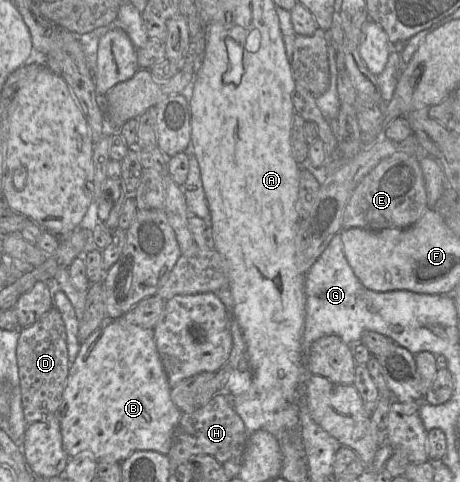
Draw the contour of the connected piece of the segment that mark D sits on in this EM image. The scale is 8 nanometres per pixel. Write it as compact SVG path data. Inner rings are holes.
M52 307L34 324L20 329L17 363L26 422L38 422L58 411L69 374L66 331L60 312Z

